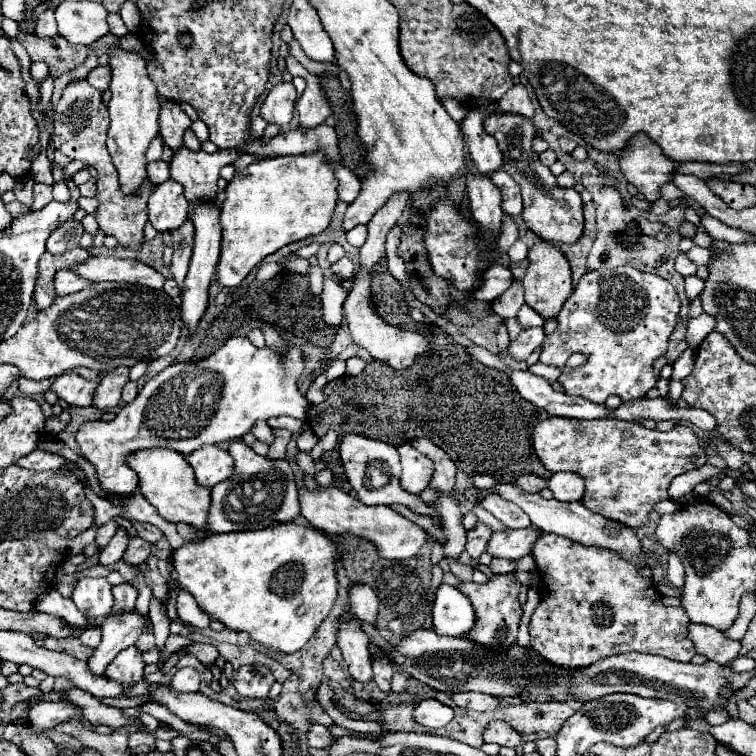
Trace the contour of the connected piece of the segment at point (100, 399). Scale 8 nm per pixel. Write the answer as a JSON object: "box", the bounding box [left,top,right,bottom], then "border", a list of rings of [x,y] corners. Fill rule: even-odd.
{"box":[92,367,128,411],"border":[[[120,367],[120,369],[114,369],[112,373],[106,373],[92,397],[94,407],[104,411],[114,409],[120,403],[120,391],[126,385],[126,381],[128,381],[128,367]]]}

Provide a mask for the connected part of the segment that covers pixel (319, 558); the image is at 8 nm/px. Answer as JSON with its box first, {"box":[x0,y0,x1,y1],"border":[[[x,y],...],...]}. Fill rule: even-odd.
{"box":[172,523,340,653],"border":[[[278,523],[260,531],[238,531],[238,533],[212,533],[204,539],[190,541],[174,551],[172,563],[176,581],[188,591],[198,607],[220,621],[224,627],[234,631],[246,631],[258,645],[280,651],[296,653],[314,635],[322,619],[332,609],[336,599],[336,559],[340,549],[334,541],[322,535],[314,527],[296,523]]]}

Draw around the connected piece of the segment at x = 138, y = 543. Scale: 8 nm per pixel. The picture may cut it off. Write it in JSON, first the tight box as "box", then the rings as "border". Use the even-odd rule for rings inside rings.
{"box":[122,537,152,565],"border":[[[132,537],[122,559],[124,559],[126,563],[142,565],[142,563],[148,559],[148,555],[150,555],[150,547],[152,547],[152,545],[150,545],[146,539],[142,539],[142,537]]]}

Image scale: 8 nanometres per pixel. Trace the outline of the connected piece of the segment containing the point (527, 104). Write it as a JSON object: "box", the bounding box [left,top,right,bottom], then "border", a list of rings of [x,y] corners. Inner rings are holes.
{"box":[498,85,534,117],"border":[[[514,85],[512,89],[508,89],[506,95],[498,101],[498,107],[506,113],[518,113],[518,115],[522,113],[524,117],[534,115],[534,105],[532,105],[524,85]]]}

